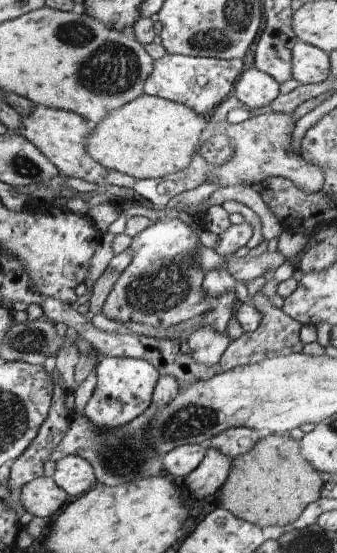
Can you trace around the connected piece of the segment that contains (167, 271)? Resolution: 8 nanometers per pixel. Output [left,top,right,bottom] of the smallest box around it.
[102,220,218,328]

